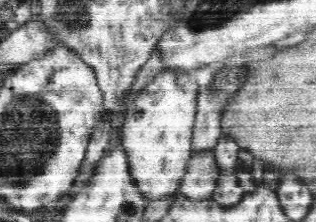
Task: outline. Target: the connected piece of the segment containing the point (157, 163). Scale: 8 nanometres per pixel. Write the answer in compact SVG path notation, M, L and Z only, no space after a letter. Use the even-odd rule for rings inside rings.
M166 69L155 75L146 86L138 90L127 105L125 124L121 127L117 144L123 150L128 174L138 195L147 203L166 201L178 191L191 158L192 125L197 107L198 86L192 75L186 72Z

